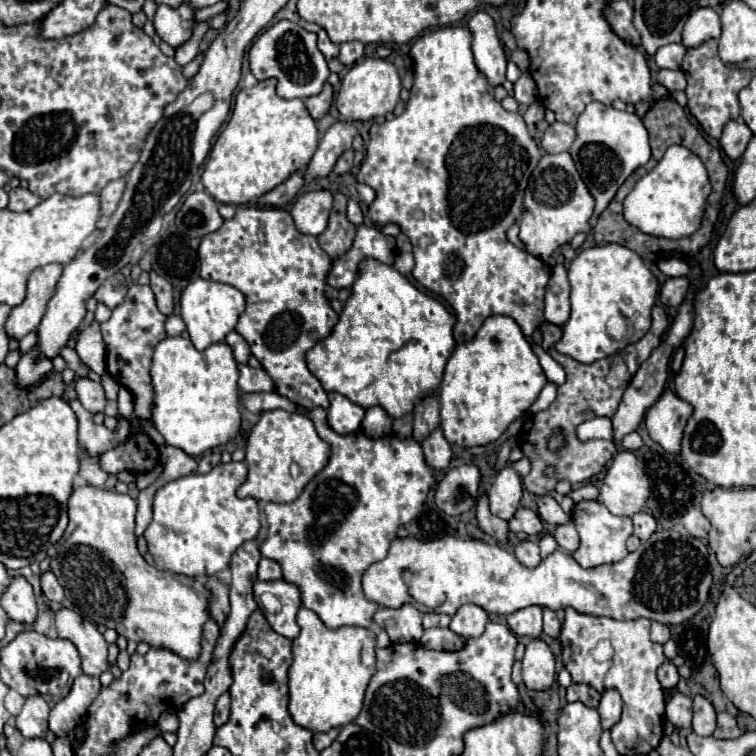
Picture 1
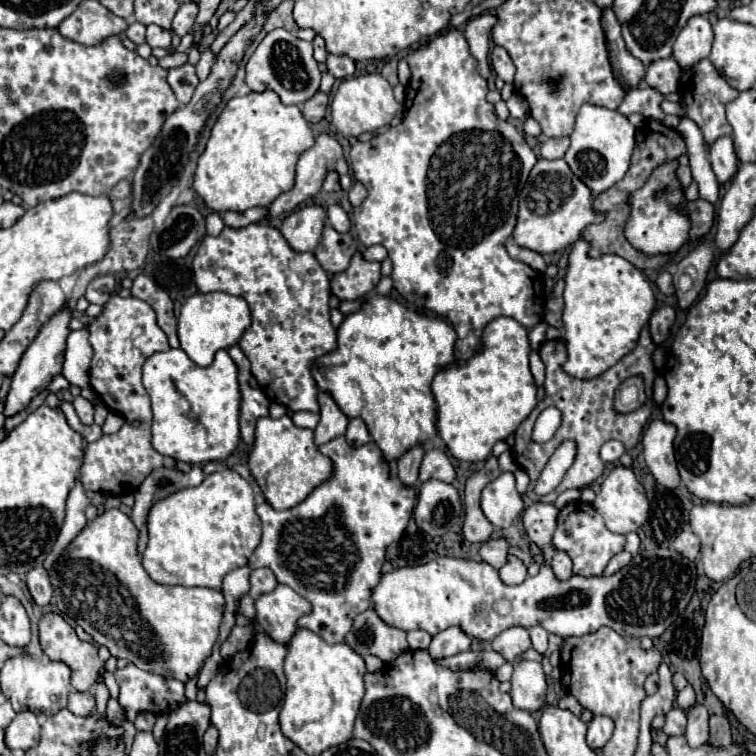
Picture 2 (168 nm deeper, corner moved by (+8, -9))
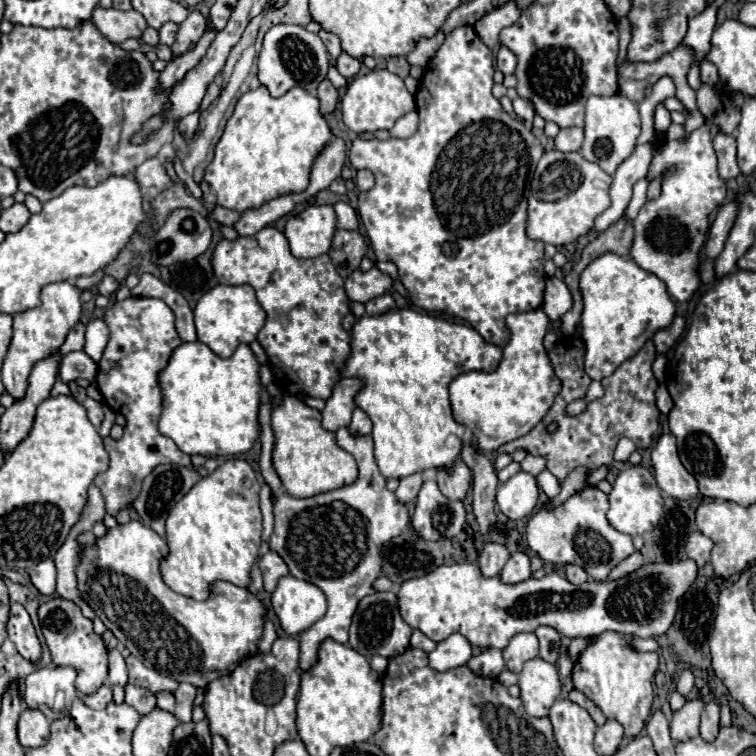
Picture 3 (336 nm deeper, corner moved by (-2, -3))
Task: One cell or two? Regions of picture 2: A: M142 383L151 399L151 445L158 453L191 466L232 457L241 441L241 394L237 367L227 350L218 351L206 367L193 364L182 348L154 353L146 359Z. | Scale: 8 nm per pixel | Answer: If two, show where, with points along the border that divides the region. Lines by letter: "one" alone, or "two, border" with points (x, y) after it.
A: one

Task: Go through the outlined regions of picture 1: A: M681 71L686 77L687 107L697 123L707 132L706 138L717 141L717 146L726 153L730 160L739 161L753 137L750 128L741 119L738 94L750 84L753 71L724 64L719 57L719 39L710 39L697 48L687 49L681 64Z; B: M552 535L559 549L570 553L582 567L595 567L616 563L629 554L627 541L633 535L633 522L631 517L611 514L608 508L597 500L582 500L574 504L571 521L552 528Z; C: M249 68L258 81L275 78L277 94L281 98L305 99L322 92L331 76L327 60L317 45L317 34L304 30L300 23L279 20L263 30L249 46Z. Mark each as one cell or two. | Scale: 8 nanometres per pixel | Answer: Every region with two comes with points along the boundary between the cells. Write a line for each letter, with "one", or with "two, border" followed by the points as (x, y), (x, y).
A: two, border (739, 119), (730, 119), (723, 126), (717, 141)
B: two, border (571, 520), (579, 539), (578, 546), (572, 554)
C: one

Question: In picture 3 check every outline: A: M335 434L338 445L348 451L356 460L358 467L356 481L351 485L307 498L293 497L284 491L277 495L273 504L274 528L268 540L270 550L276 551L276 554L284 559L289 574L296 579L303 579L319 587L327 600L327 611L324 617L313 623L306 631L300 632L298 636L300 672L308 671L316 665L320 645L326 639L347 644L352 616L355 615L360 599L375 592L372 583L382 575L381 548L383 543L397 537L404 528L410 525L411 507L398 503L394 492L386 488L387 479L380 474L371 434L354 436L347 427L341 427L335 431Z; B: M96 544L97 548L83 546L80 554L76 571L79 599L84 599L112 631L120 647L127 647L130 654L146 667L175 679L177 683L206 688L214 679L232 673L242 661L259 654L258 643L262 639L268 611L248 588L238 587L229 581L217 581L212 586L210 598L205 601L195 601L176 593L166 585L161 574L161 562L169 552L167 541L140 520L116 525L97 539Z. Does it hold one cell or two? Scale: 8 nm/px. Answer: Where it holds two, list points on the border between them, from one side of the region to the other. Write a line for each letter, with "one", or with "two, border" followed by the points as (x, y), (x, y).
A: one
B: one

